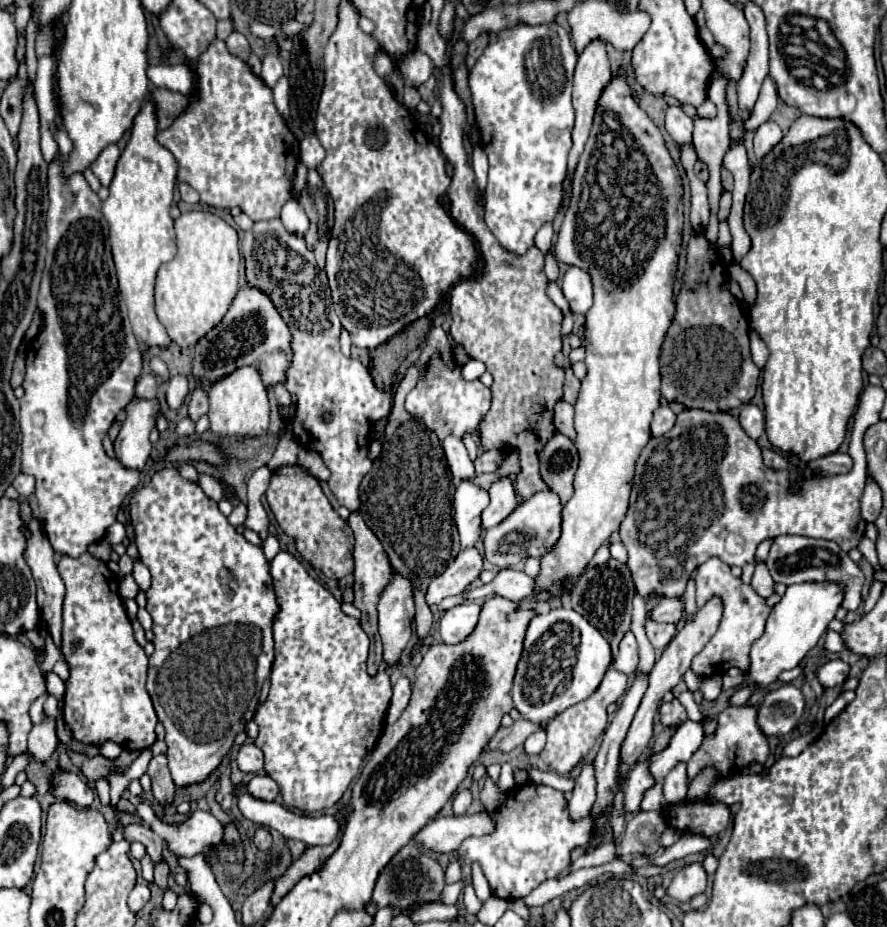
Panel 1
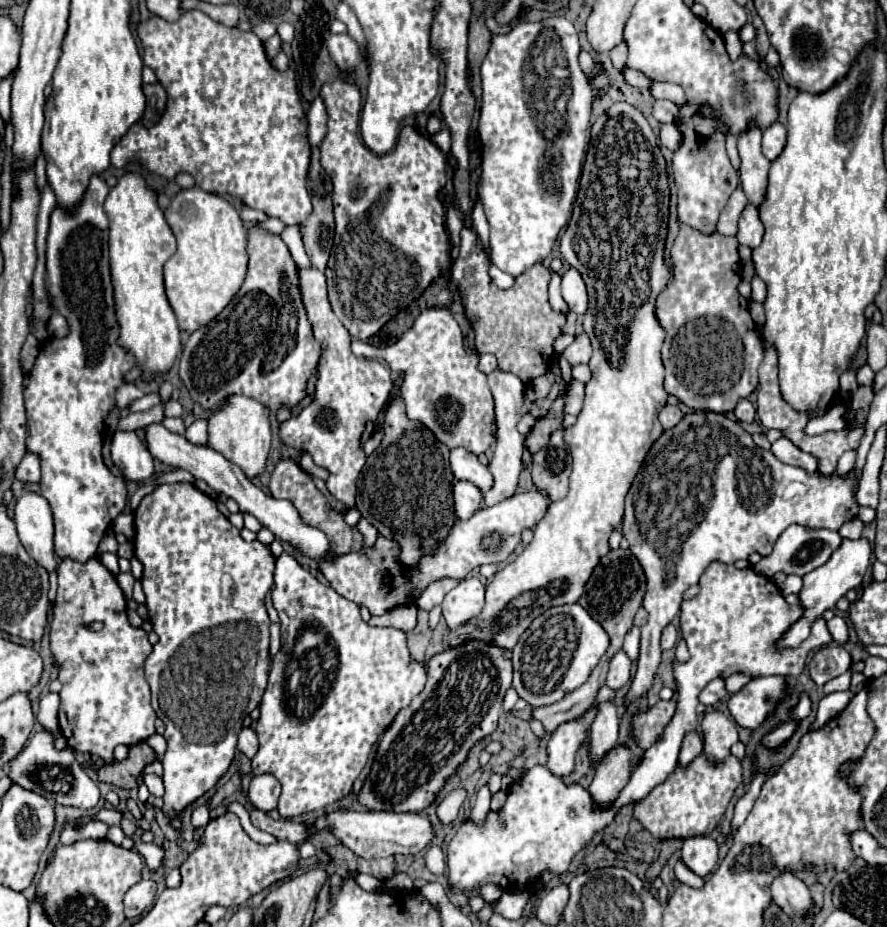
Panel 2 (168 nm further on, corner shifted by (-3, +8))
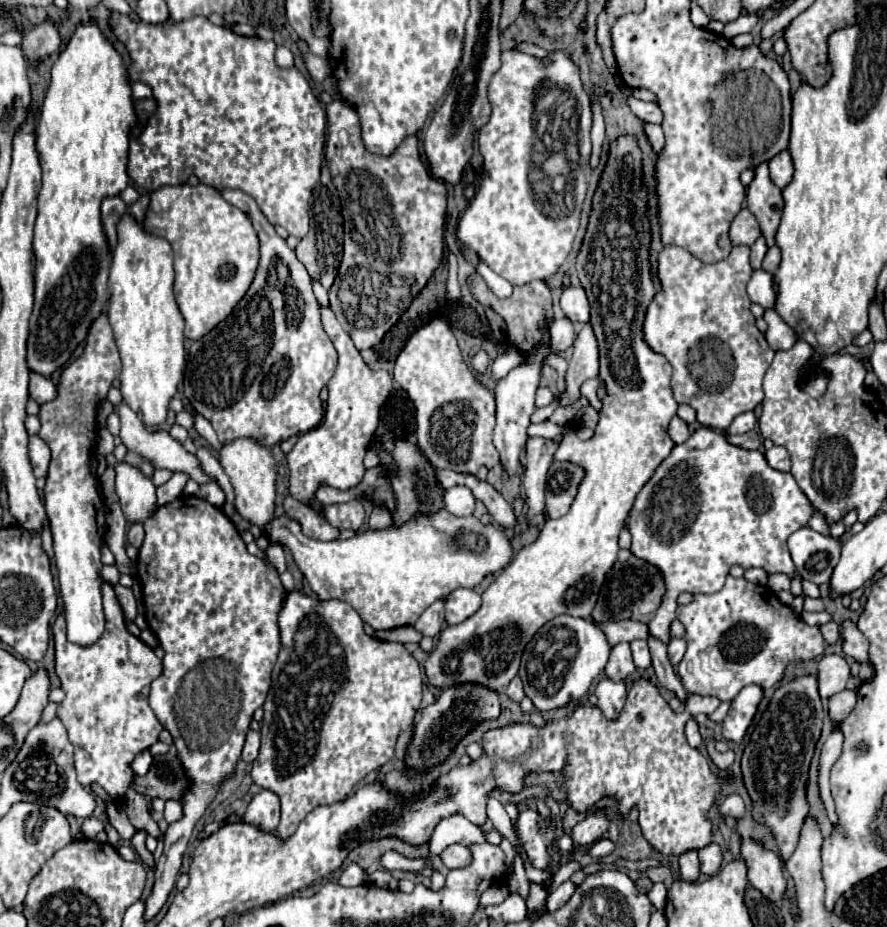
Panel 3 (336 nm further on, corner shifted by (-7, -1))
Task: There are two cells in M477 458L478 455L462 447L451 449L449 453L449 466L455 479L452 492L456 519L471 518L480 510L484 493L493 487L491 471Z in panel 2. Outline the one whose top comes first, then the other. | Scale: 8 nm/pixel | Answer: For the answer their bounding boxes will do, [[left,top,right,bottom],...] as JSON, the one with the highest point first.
[[449,448,493,493],[452,480,484,520]]

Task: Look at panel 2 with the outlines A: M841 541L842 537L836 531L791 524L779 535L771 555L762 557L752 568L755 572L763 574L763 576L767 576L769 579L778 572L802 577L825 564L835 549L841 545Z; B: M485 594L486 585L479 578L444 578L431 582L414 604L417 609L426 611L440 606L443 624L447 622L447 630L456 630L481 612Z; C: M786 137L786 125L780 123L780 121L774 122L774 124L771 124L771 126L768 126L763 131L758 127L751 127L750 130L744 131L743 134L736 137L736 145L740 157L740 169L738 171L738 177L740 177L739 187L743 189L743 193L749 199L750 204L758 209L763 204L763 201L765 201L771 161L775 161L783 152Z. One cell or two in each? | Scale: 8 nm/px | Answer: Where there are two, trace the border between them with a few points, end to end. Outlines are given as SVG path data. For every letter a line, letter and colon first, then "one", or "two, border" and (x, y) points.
A: one
B: two, border (460, 580), (444, 596), (440, 605)
C: two, border (762, 131), (761, 150), (770, 161)

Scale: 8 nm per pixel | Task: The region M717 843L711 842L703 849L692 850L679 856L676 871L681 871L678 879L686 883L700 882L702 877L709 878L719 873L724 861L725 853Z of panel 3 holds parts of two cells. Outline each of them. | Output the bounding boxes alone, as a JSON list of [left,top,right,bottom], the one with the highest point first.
[[698,842,725,878],[676,850,702,883]]

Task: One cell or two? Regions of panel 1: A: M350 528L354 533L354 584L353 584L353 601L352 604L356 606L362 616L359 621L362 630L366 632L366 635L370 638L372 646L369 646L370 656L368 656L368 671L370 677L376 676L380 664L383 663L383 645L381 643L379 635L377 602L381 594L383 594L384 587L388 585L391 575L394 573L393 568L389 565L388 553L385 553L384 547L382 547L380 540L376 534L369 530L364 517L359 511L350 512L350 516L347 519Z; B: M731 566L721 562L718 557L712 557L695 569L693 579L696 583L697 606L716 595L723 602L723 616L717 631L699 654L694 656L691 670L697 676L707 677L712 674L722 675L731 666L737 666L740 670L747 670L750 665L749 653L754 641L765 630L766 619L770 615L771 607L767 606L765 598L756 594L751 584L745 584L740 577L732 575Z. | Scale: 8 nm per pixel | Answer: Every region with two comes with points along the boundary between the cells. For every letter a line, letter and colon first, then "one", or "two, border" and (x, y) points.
A: one
B: one

